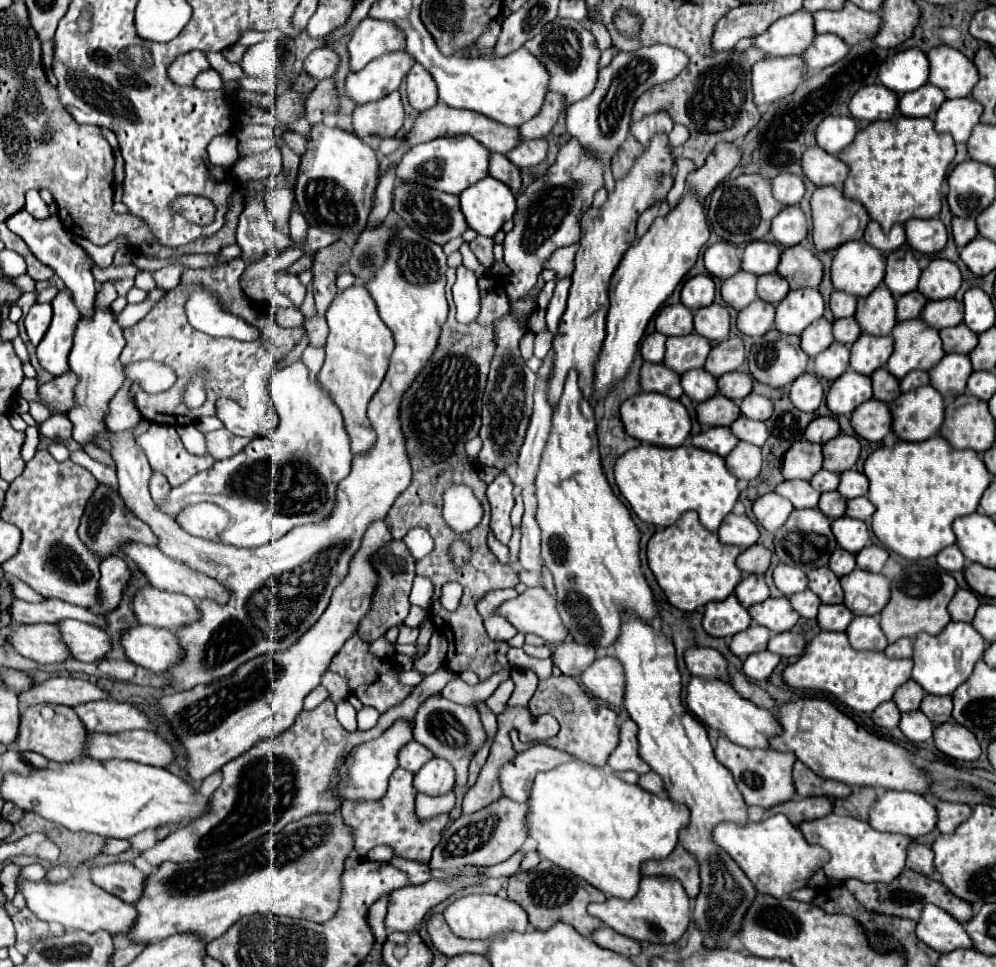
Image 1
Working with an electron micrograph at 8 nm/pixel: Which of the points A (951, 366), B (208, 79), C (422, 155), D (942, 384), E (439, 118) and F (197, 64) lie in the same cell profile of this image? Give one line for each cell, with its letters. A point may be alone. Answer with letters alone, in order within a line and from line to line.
A D
B
C
E
F

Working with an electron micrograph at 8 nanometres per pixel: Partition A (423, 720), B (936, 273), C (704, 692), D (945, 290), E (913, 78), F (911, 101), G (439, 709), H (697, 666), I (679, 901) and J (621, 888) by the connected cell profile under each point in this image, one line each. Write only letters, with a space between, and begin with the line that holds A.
A G
B D
C
E
F
H
I
J

